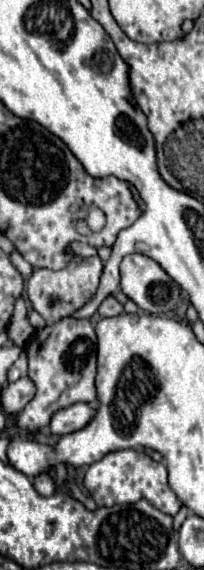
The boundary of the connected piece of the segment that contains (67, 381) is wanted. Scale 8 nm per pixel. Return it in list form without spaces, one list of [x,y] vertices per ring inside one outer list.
[[[64,318],[56,324],[48,324],[42,330],[36,330],[32,340],[26,344],[28,354],[28,378],[36,386],[34,398],[18,412],[18,432],[36,434],[48,428],[48,420],[60,410],[68,408],[68,404],[98,402],[96,396],[96,332],[90,320],[80,318]]]

